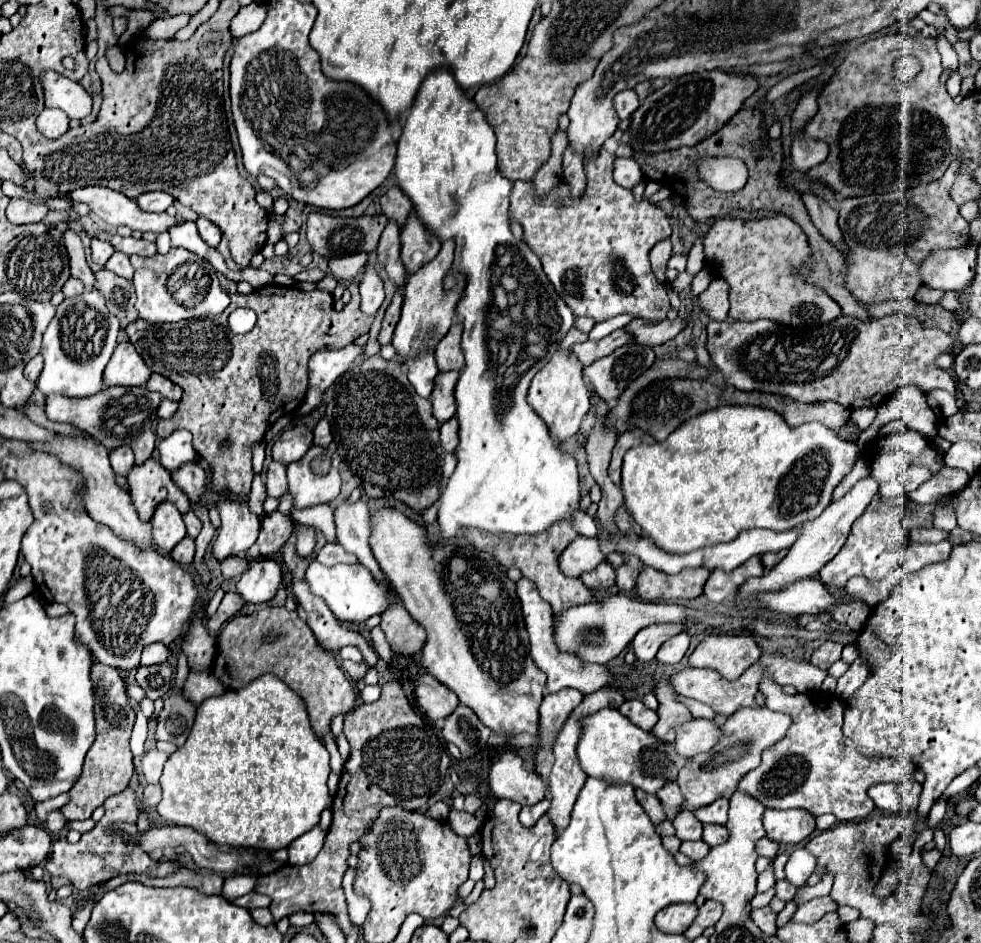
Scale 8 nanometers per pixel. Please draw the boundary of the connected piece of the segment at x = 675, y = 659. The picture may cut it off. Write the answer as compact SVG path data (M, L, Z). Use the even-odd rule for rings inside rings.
M686 632L666 640L662 644L662 648L658 650L658 654L656 654L658 662L662 662L662 664L678 664L684 658L684 654L686 654L688 644L690 644L690 636Z

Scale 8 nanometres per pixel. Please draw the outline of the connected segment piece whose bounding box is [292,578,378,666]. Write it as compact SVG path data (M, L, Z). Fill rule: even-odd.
M294 578L292 580L292 590L294 590L294 596L296 596L298 604L306 610L306 614L308 614L308 626L312 628L314 636L318 638L318 642L322 644L324 650L336 652L342 646L352 644L352 646L360 648L366 664L376 666L378 654L374 652L374 648L358 632L342 628L340 622L330 612L330 608L326 606L326 602L320 596L314 596L304 580L296 580Z

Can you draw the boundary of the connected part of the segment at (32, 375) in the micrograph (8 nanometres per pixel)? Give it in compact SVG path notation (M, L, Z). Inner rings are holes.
M38 354L38 356L34 356L34 358L26 364L24 376L26 376L30 382L36 382L38 376L40 376L40 372L42 372L42 368L44 368L44 360L42 360L42 356Z

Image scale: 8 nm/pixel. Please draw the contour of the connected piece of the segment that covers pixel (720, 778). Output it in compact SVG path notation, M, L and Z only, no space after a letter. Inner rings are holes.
M764 706L758 708L740 708L738 712L734 712L722 726L722 740L710 750L710 752L702 752L698 756L692 756L686 764L686 768L682 768L682 772L678 772L678 786L682 788L682 808L678 808L678 812L683 810L694 811L700 807L712 804L714 800L726 796L730 798L740 782L740 778L750 772L754 766L760 764L760 754L764 748L772 746L774 742L778 742L788 726L790 726L790 716L780 714L780 712L772 712Z

